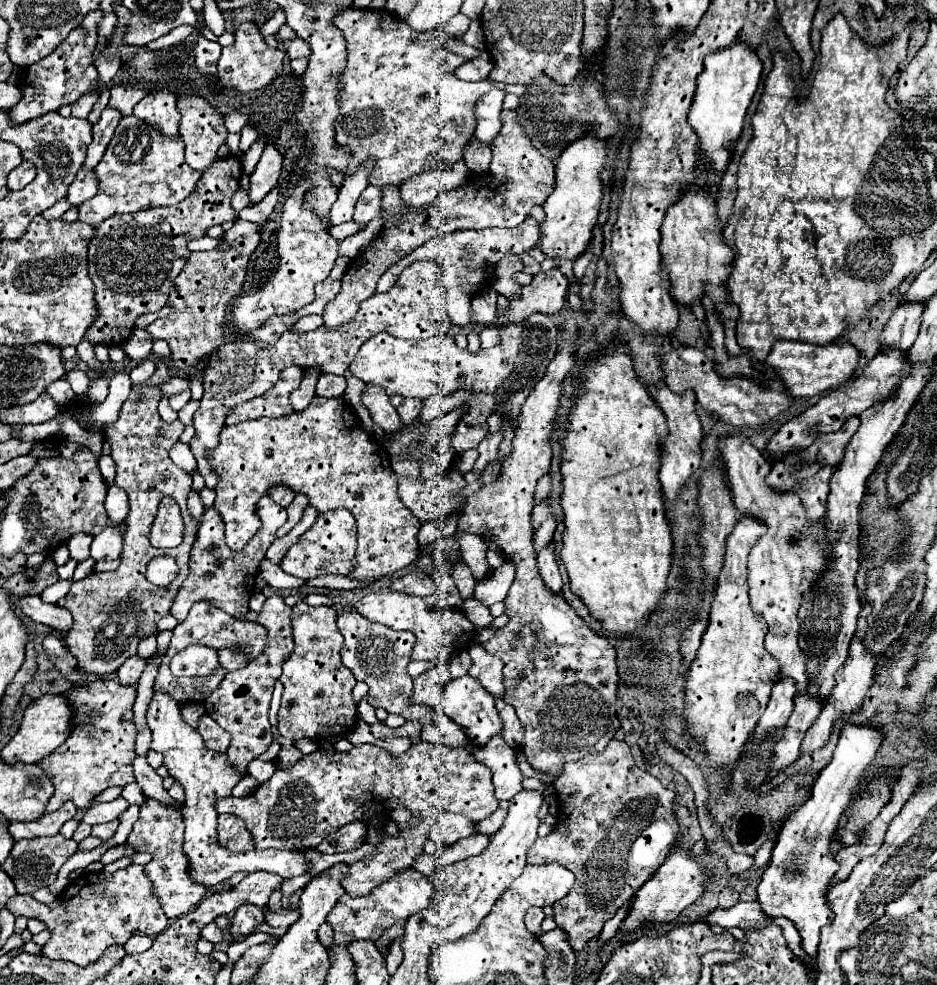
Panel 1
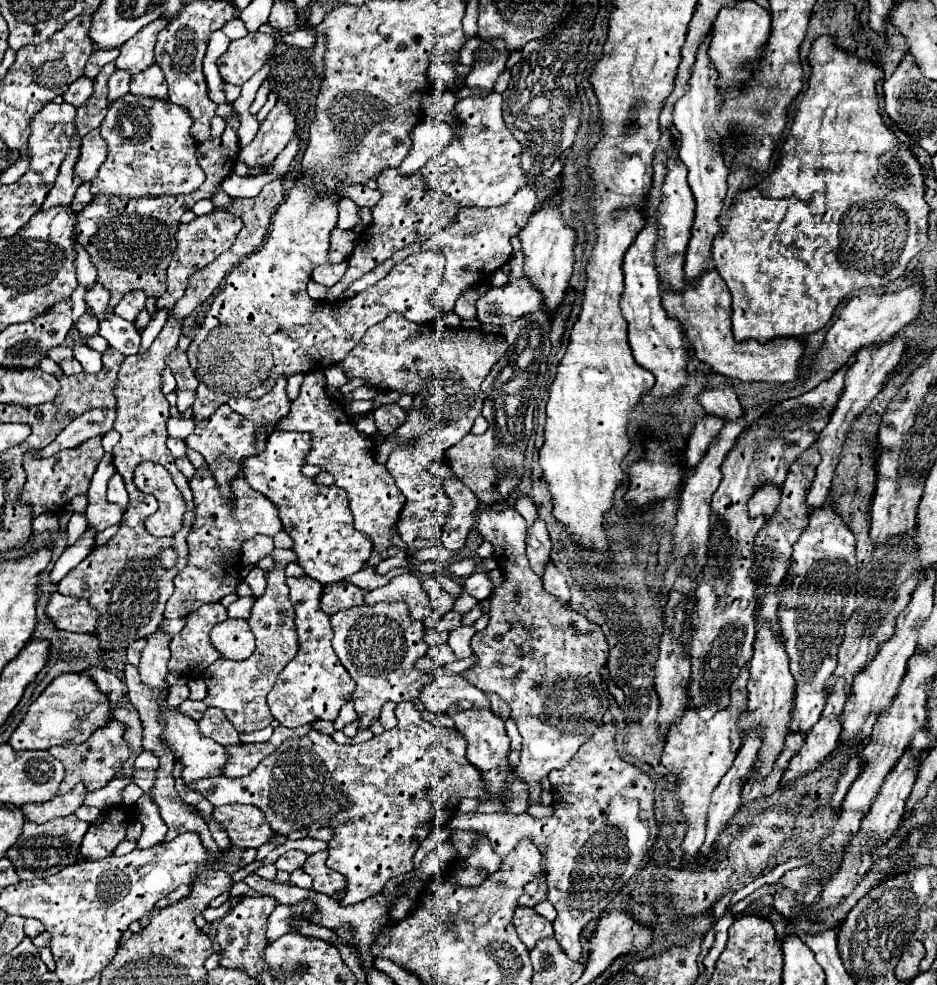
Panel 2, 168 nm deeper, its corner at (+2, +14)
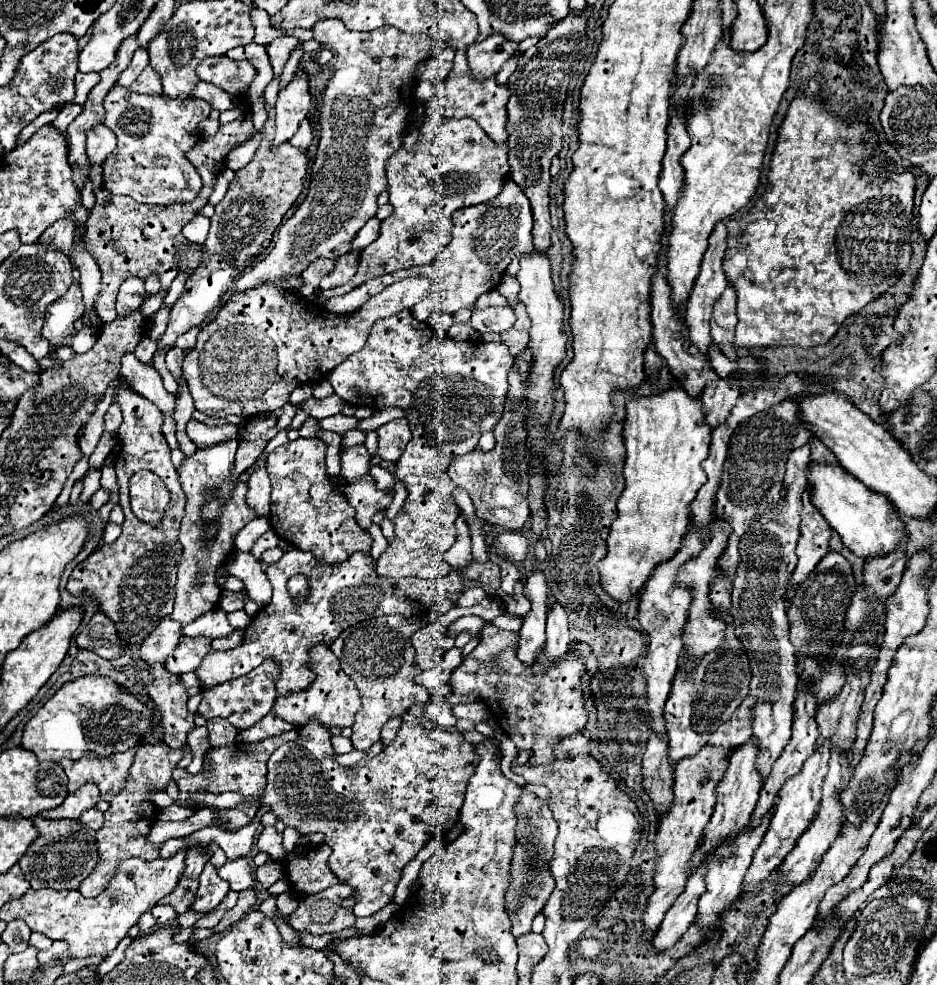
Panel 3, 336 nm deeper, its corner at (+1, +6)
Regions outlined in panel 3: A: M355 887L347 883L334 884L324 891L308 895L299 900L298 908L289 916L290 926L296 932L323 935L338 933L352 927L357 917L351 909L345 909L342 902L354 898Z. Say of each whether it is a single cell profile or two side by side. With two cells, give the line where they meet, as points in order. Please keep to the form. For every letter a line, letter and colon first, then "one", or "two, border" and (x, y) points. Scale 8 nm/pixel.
A: one

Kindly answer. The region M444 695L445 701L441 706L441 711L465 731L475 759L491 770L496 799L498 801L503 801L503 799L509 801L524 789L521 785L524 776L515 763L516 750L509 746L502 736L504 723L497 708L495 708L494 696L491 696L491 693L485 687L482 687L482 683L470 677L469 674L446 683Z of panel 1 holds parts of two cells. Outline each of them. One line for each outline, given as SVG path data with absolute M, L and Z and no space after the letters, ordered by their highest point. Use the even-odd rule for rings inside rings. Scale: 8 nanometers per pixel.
M469 674L459 679L455 678L446 683L444 695L445 701L441 706L441 711L465 731L471 751L484 747L494 736L502 735L504 723L495 708L494 696L491 696L491 693L482 687L482 683L479 683L477 679L470 677Z
M502 735L494 736L484 747L473 751L475 759L491 770L494 795L498 801L509 801L524 789L521 785L524 776L515 763L515 752Z

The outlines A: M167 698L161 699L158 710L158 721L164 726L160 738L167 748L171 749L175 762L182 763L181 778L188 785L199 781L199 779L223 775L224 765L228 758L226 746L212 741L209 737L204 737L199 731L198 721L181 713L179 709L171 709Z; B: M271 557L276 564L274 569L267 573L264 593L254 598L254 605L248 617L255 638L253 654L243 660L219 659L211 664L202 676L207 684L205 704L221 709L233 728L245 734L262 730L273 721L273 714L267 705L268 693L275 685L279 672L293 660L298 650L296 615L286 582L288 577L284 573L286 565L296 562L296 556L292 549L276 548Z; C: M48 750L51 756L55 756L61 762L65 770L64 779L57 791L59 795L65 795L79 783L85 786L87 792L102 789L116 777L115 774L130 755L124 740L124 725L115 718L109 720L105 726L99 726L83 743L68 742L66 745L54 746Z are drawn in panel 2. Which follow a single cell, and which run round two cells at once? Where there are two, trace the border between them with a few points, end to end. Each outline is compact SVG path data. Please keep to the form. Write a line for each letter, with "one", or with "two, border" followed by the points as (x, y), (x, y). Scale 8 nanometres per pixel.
A: one
B: one
C: one

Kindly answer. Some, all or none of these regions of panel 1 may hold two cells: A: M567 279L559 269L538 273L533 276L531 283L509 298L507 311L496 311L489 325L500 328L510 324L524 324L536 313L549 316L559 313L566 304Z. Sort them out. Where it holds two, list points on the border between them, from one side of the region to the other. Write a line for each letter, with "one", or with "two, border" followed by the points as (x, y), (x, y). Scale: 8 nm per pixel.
A: one

